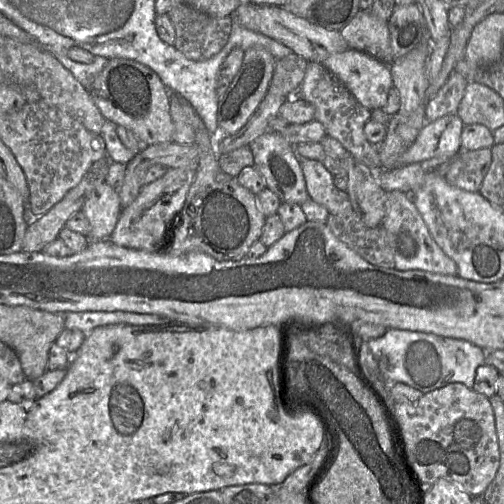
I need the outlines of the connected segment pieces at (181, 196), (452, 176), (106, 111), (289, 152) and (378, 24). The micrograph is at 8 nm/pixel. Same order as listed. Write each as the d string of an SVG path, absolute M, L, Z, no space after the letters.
M171 168L156 181L144 185L137 198L121 210L117 225L108 240L117 246L158 252L164 246L164 237L183 208L196 170L191 168Z
M491 148L460 151L444 177L452 186L469 192L479 192L491 162Z
M114 58L87 88L107 121L131 130L144 148L172 141L174 124L170 115L170 94L160 77L149 67L134 60Z
M268 130L253 140L248 147L253 154L253 166L264 178L266 187L277 195L281 202L301 206L305 201L311 199L307 193L300 159L294 152L293 146L287 143L281 134Z
M360 11L339 32L350 49L367 53L388 65L394 62L388 22L369 11Z

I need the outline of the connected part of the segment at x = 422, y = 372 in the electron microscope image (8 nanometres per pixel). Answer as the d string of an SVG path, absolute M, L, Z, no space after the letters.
M387 329L379 338L367 340L367 345L379 363L386 382L406 384L427 393L452 382L472 389L476 369L485 364L484 350L469 341L436 334L400 329Z

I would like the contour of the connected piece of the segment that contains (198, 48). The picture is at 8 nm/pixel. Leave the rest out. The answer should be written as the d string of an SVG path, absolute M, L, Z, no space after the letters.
M173 2L166 14L175 28L174 47L193 61L205 61L227 44L234 18L212 17L184 3Z

